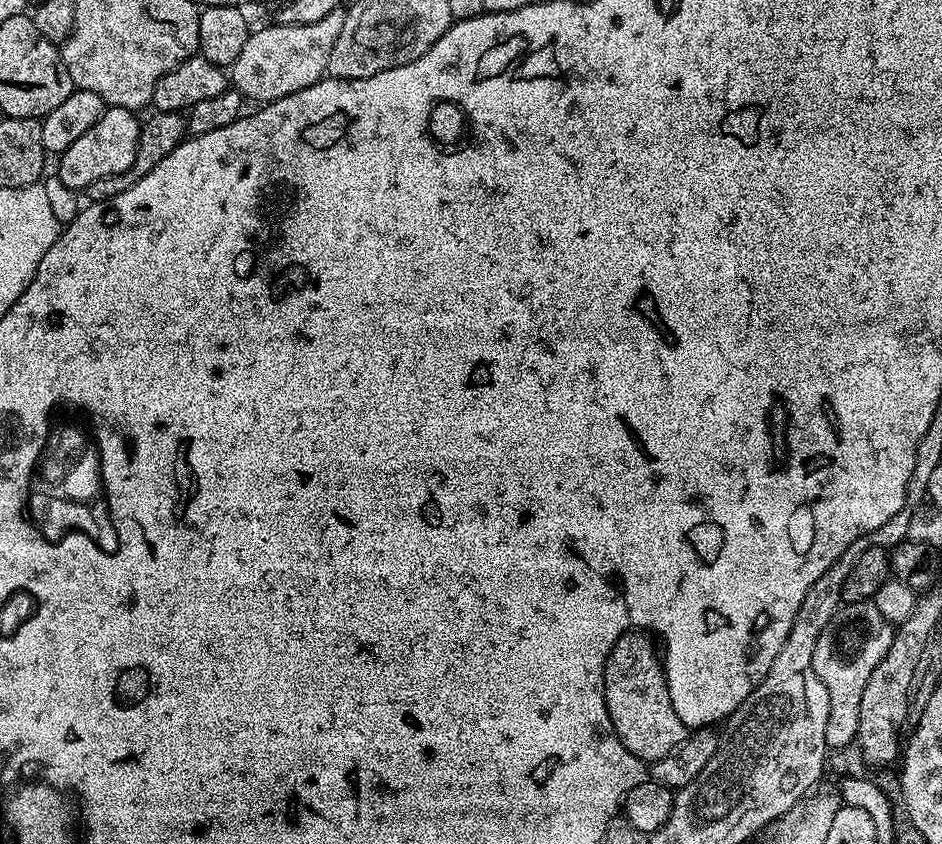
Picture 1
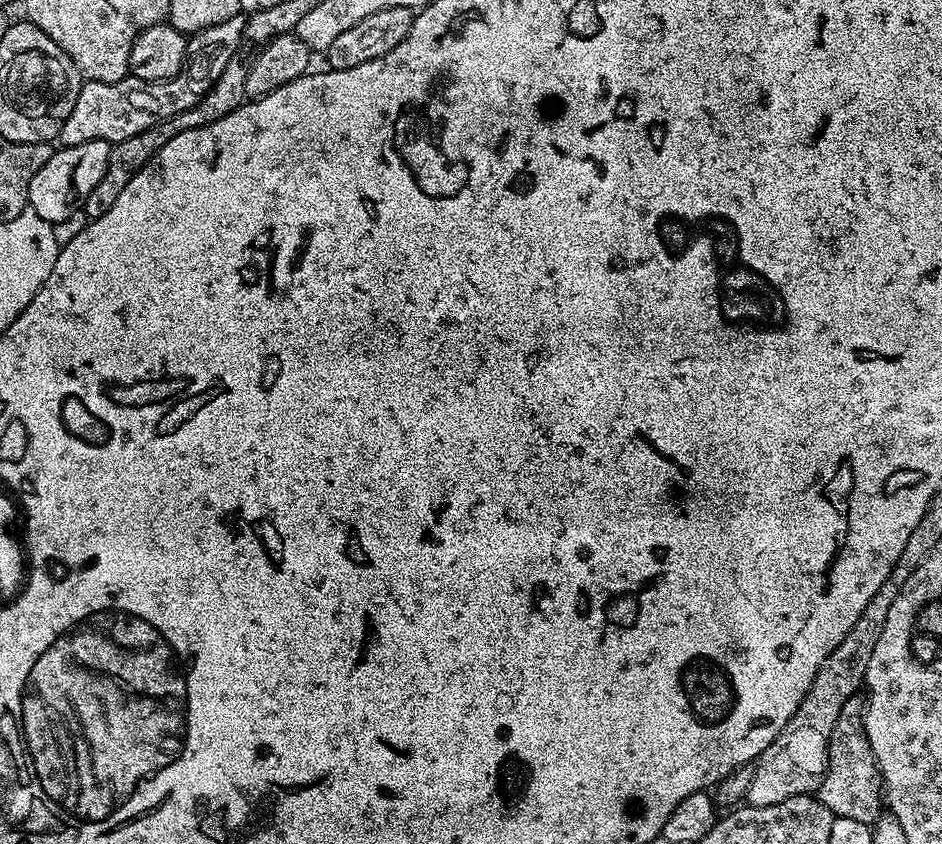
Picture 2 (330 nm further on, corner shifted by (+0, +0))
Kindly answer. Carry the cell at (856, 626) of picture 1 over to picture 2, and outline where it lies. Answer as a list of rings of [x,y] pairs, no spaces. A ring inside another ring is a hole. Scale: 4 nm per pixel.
[[[851,696],[834,722],[828,739],[828,765],[818,789],[818,799],[832,812],[833,817],[855,818],[858,822],[875,824],[882,815],[882,781],[876,765],[874,750],[864,729],[864,700]]]

